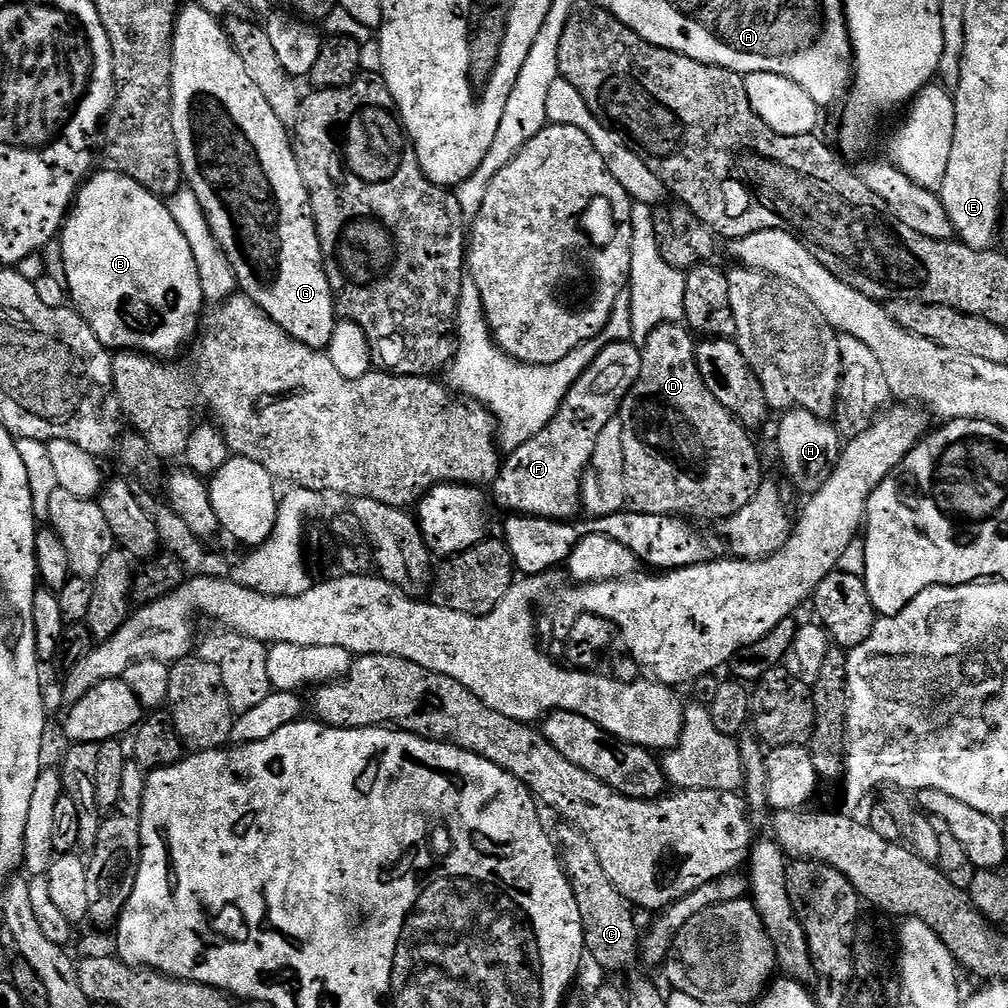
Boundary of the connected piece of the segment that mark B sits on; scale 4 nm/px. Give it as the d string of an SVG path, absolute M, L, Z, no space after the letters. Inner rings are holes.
M96 170L89 175L88 179L81 184L80 191L76 193L75 201L70 209L71 215L65 219L59 241L64 251L67 295L74 305L75 311L79 312L84 321L92 327L94 334L104 343L105 348L109 350L131 350L147 354L153 358L168 358L171 357L168 356L171 352L176 352L179 348L186 347L185 349L187 349L197 339L202 328L206 301L202 290L202 282L198 278L198 266L194 262L190 242L186 242L186 234L182 234L182 230L178 230L178 222L174 222L169 205L155 192L146 190L138 182L131 180L129 176L125 176L116 170L111 171L99 172L99 170Z

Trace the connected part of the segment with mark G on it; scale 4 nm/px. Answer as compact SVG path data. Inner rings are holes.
M308 189L304 192L304 204L300 204L300 208L300 216L284 216L284 228L288 228L288 232L284 232L284 272L280 272L280 280L276 280L276 284L260 284L260 279L256 279L256 297L252 301L259 307L264 304L261 310L268 308L266 315L296 341L323 351L330 345L338 325L338 312ZM280 300L284 300L284 304L280 304ZM272 308L276 310L272 312Z

